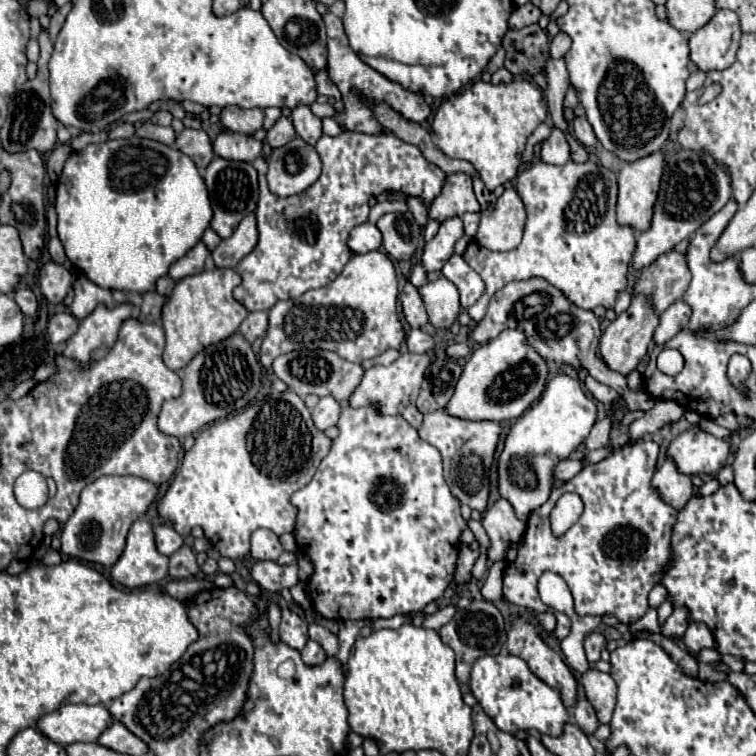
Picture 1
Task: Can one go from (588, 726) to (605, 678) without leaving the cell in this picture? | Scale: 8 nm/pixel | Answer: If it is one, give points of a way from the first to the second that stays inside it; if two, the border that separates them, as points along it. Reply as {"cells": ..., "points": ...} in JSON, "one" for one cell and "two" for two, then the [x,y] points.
{"cells":"two","points":[[579,683],[584,689],[587,701],[593,706],[600,724]]}

